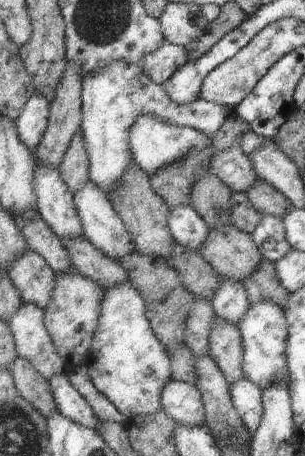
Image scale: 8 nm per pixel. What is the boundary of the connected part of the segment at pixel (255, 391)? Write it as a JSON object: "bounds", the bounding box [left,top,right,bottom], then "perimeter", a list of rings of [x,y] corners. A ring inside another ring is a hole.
{"bounds":[230,379,263,433],"perimeter":[[[241,379],[230,386],[233,406],[249,433],[260,427],[263,414],[262,388],[249,379]]]}

